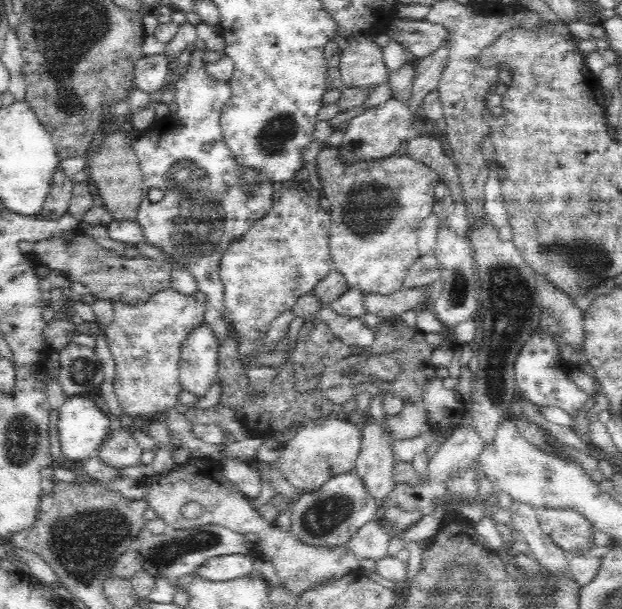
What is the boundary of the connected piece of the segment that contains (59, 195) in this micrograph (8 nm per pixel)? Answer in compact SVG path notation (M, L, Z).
M57 164L53 172L52 185L49 195L45 198L42 210L43 219L57 221L68 212L68 205L72 197L74 182L63 172L61 164Z

